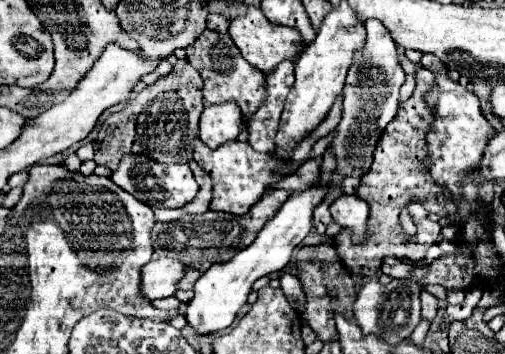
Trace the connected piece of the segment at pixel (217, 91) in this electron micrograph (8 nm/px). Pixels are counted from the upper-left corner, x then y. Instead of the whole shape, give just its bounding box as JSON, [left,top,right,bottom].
[187,30,267,128]

